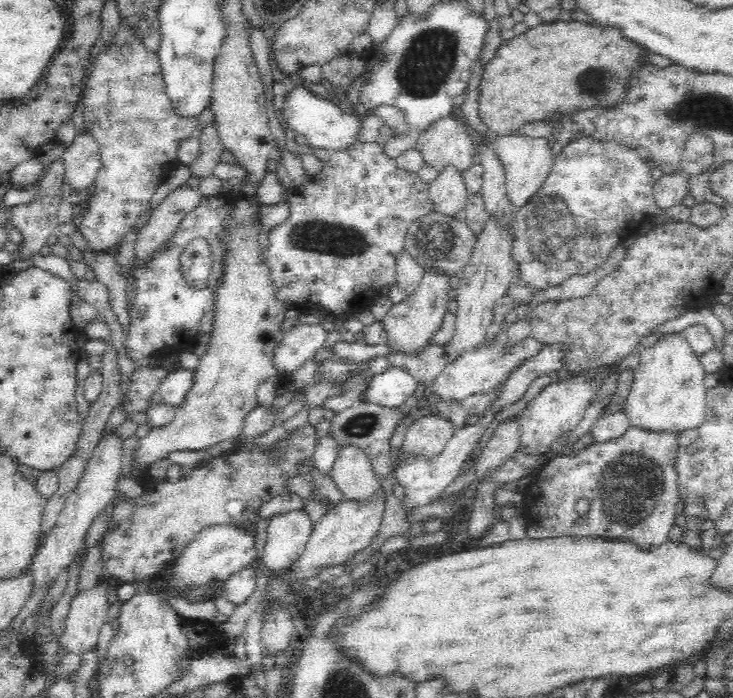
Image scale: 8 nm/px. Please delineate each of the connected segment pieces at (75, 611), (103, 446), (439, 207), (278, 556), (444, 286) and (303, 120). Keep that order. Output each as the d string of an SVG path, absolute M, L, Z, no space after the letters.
M99 584L95 589L78 593L70 603L65 629L59 639L60 646L70 654L83 658L88 653L96 653L98 634L102 624L110 621L108 616L107 584Z
M109 434L102 436L98 446L93 450L78 486L68 497L64 508L60 511L56 526L46 537L40 552L33 556L31 573L35 580L35 588L47 581L54 580L63 567L74 561L74 554L81 548L82 538L86 536L88 526L106 508L108 503L115 501L118 495L116 484L118 484L118 478L121 476L120 448L122 448L121 442Z
M446 167L429 185L431 212L455 217L464 211L468 193L462 175L454 167Z
M303 508L271 517L264 554L258 565L270 573L292 564L305 550L313 527L312 521Z
M426 270L422 281L417 285L417 288L412 293L408 294L402 302L396 302L388 314L384 316L381 322L383 325L386 343L389 351L406 355L418 355L426 347L430 347L430 341L438 330L443 328L443 319L445 316L446 304L449 302L448 292L449 278L443 272Z
M305 86L291 90L282 111L289 128L296 130L297 134L304 134L311 149L320 148L330 153L350 151L356 143L361 142L363 122L360 122L356 115L342 110L333 101L314 95Z

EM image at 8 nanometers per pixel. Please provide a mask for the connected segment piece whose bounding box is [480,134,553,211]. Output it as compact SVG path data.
M490 134L480 142L500 161L500 167L504 171L508 200L512 207L519 211L543 187L544 181L550 174L553 165L550 145L546 143L544 137L533 139L519 134L502 136Z

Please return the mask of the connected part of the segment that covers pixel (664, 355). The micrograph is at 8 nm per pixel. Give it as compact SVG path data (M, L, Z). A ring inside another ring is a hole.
M683 334L668 335L653 347L646 347L639 353L639 365L634 368L634 378L628 397L621 405L621 413L628 419L632 430L646 431L654 435L674 435L678 438L684 431L695 431L705 419L707 388L704 386L704 369L698 357L694 356Z

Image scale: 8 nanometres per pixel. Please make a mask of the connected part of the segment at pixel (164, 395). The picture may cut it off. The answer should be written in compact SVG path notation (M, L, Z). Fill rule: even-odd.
M179 369L167 373L156 393L152 394L145 412L150 412L156 406L178 407L184 402L190 386L192 386L192 370Z

